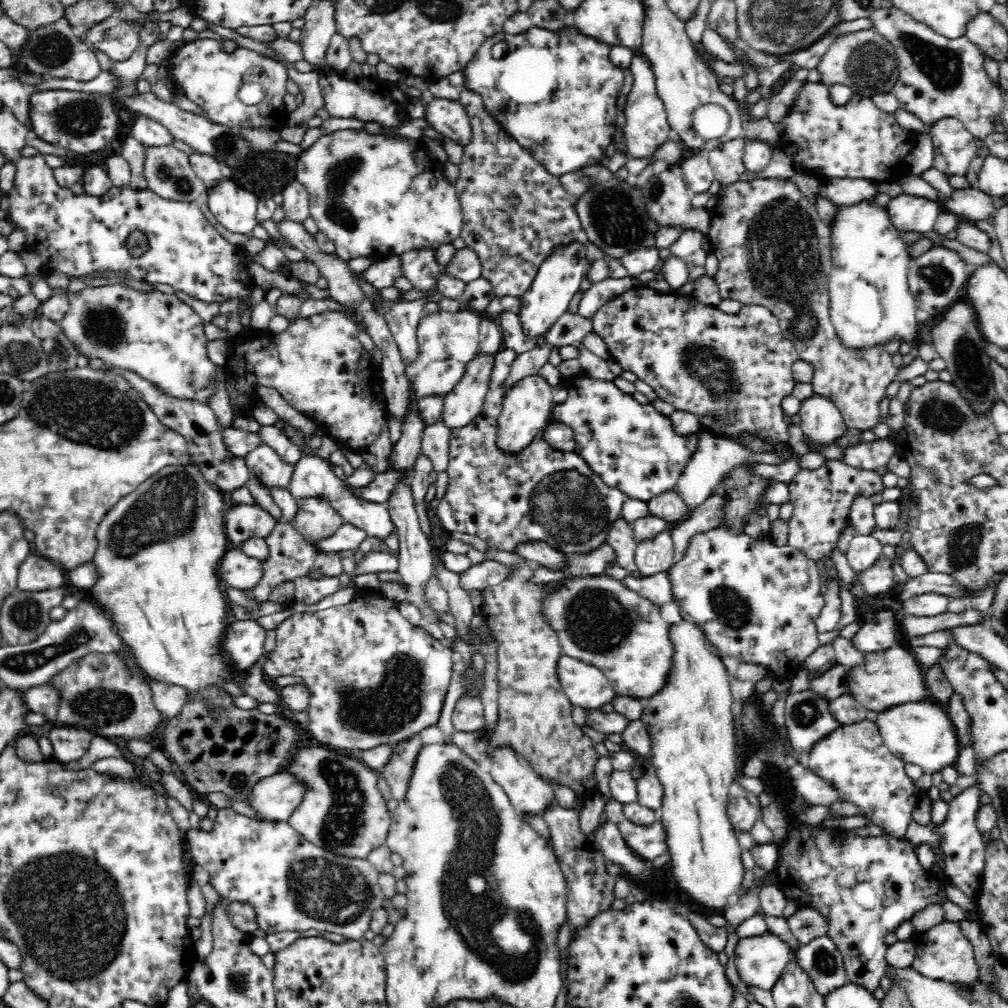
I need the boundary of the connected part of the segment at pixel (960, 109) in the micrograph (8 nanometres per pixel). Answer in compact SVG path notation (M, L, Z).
M894 5L892 8L872 10L868 16L872 29L880 34L881 38L892 45L899 62L899 80L891 91L898 99L899 106L906 112L915 114L926 127L930 126L937 118L954 117L958 119L976 138L982 139L994 132L994 122L999 120L1002 106L1002 97L999 87L994 87L985 71L984 57L972 42L966 37L949 40L940 37L940 34L929 30L924 24L912 19Z

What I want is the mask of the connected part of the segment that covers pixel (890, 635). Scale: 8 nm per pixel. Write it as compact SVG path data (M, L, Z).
M890 608L881 609L876 613L875 619L871 623L861 621L860 628L850 638L852 648L865 655L866 653L896 647L899 641L896 639L898 631L895 627L898 626L898 616L894 615Z

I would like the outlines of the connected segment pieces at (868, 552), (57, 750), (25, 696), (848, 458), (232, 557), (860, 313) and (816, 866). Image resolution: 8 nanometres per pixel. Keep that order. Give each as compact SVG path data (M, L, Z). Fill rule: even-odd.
M856 534L845 552L850 567L858 574L871 568L884 556L882 544L874 536Z
M55 726L48 732L48 737L54 745L52 755L63 764L78 761L93 736L88 730Z
M51 684L27 688L21 691L19 695L28 711L43 716L46 721L57 723L59 696Z
M890 437L876 439L874 442L852 443L844 449L841 460L866 470L877 470L886 466L892 456L898 454L896 444Z
M228 548L217 562L217 578L224 587L247 589L262 578L262 563L248 557L242 550Z
M864 200L856 206L838 206L831 229L832 270L828 275L828 310L839 344L849 352L863 352L892 341L917 344L921 324L916 319L917 304L907 283L907 262L911 257L907 245L898 238L899 231L891 225L885 207L873 200Z
M820 824L817 826L806 826L806 828L793 828L790 826L790 838L780 847L780 858L778 858L777 866L774 868L776 887L779 887L784 896L788 900L793 900L797 905L814 905L818 907L820 913L824 913L830 917L830 930L828 936L843 954L845 972L848 976L849 983L853 983L863 988L866 988L870 993L873 993L876 988L880 988L880 980L884 978L888 963L885 959L885 952L888 948L884 938L889 932L900 926L903 922L909 921L914 914L919 913L920 910L927 909L928 906L942 905L947 901L946 886L952 883L950 878L940 878L934 874L931 869L924 868L924 864L920 862L920 858L916 856L917 847L914 846L907 839L898 839L897 837L890 836L889 834L882 833L877 837L868 836L868 838L860 838L853 836L846 830L826 828Z

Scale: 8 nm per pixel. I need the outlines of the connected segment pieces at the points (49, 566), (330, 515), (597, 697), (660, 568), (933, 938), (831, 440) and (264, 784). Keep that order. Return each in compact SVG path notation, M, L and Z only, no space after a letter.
M29 555L20 566L17 590L38 592L52 587L62 587L65 575L43 556Z
M318 498L298 500L299 510L294 517L292 526L305 538L305 542L312 542L332 536L345 523L344 515L338 513L328 502Z
M560 655L556 661L555 673L561 689L573 705L584 709L600 709L610 705L616 696L604 673L580 659Z
M681 522L674 523L674 526L669 526L655 538L637 544L634 561L642 577L665 572L674 563L672 531L680 524Z
M945 920L942 924L930 928L925 934L914 938L916 958L912 968L931 980L940 980L968 989L980 981L980 966L976 962L974 949L966 935L962 933L960 923Z
M815 395L803 401L799 415L800 430L814 454L822 454L824 448L834 446L850 432L838 407L826 398Z
M280 772L260 778L245 801L262 822L287 821L301 803L304 791L305 786L292 775Z

